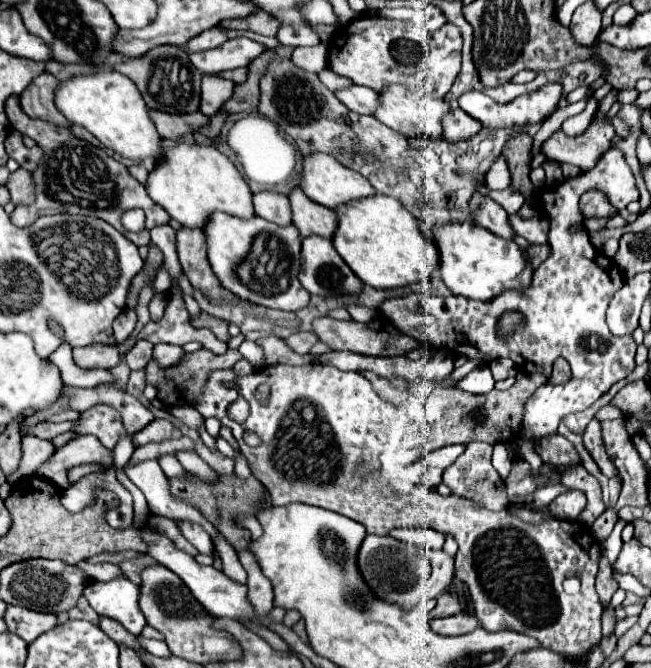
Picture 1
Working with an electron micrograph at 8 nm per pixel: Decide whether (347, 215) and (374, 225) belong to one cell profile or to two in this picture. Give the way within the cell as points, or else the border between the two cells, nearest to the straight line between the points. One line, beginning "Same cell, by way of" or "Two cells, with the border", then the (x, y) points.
Same cell, by way of (360, 223)

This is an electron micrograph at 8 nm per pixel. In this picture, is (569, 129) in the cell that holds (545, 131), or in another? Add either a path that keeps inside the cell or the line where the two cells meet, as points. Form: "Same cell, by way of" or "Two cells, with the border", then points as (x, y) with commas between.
Two cells, with the border (561, 129), (562, 124), (568, 118), (576, 116), (576, 114), (580, 114), (586, 109), (588, 101), (592, 97)

